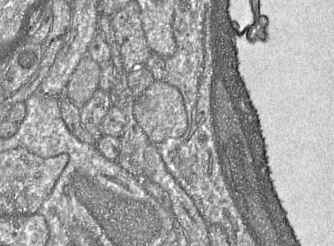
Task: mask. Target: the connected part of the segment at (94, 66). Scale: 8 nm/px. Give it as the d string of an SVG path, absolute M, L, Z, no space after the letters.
M89 55L82 57L72 73L64 92L79 109L85 105L98 89L101 67Z

